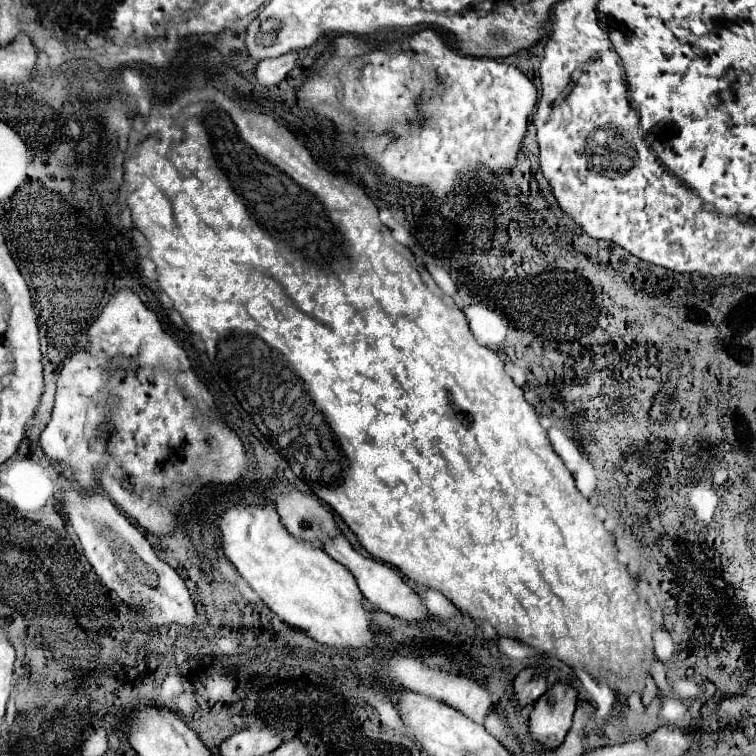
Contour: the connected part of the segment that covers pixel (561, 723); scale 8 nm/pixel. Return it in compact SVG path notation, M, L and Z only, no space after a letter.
M555 683L547 693L543 693L529 719L531 735L545 745L549 735L555 735L555 747L563 743L567 731L573 723L573 711L577 703L577 689L571 685Z

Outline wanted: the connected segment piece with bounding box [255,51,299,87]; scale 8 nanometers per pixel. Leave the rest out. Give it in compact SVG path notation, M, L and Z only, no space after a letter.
M289 51L277 59L263 59L263 61L259 61L255 75L261 85L271 87L271 85L277 85L279 81L283 81L285 75L297 65L297 61L299 61L297 51Z

